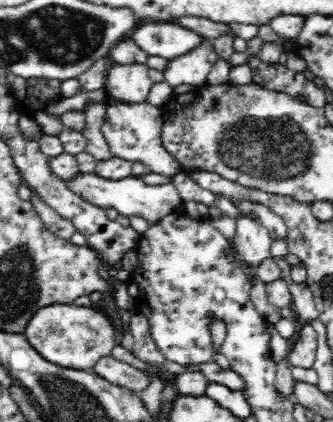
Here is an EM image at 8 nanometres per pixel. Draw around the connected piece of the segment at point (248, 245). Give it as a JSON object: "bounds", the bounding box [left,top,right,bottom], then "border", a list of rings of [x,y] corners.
{"bounds":[233,217,272,267],"border":[[[239,217],[233,245],[247,265],[258,267],[270,257],[272,236],[266,227],[256,218]]]}

